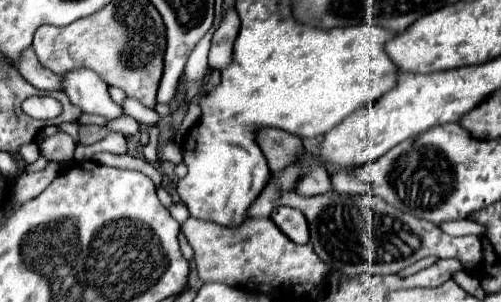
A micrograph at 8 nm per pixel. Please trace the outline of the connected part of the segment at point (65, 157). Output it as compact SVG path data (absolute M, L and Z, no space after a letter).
M55 133L53 137L45 139L43 145L41 145L45 157L49 161L57 161L57 163L71 161L73 159L73 153L75 153L75 147L77 147L75 141L67 133Z

